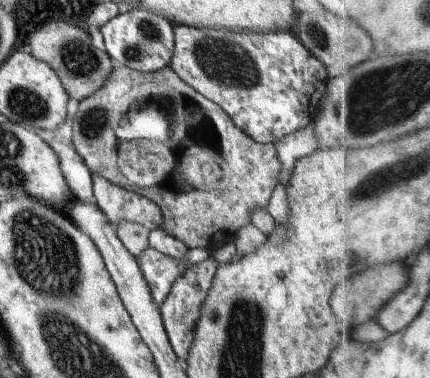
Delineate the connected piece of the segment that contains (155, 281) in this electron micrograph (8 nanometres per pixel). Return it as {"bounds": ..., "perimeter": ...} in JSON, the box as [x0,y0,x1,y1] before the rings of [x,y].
{"bounds":[137,247,212,305],"perimeter":[[[150,247],[144,250],[139,255],[137,263],[155,303],[160,305],[168,297],[175,279],[179,278],[186,268],[210,258],[211,253],[212,249],[195,247],[189,249],[184,260],[176,260]]]}

